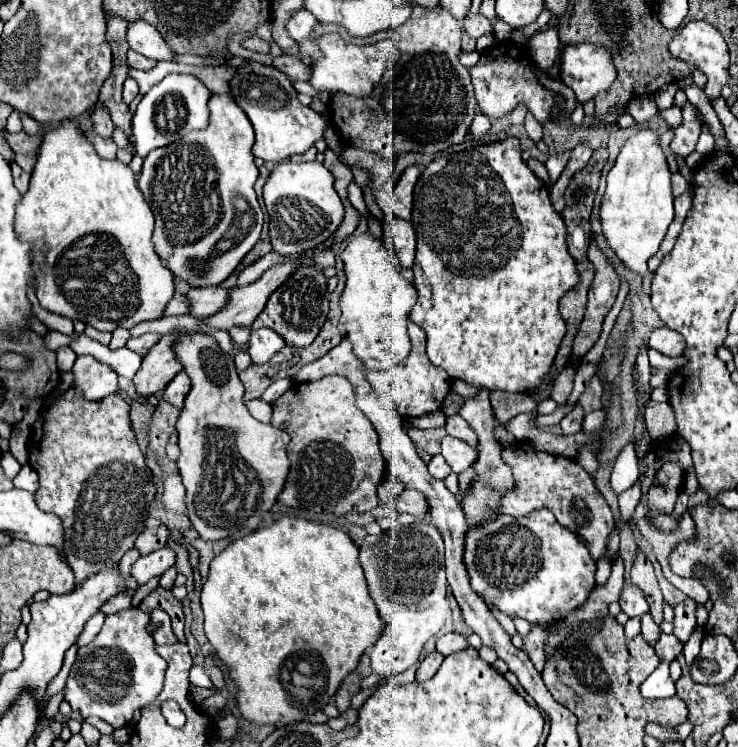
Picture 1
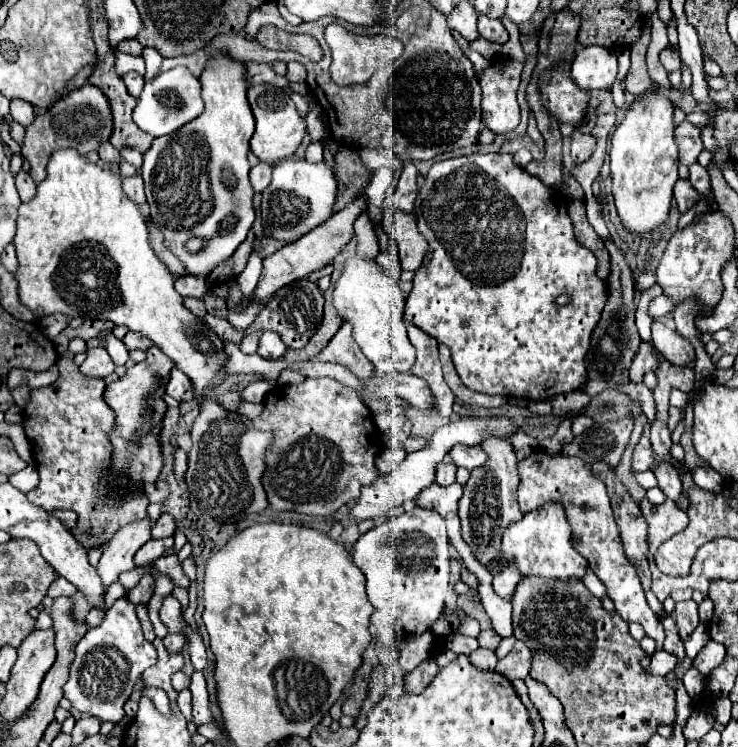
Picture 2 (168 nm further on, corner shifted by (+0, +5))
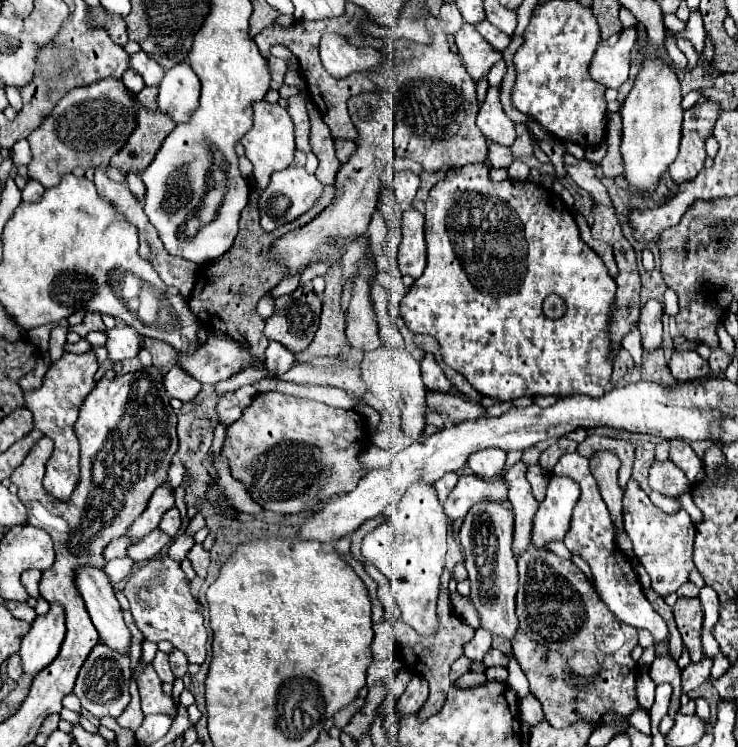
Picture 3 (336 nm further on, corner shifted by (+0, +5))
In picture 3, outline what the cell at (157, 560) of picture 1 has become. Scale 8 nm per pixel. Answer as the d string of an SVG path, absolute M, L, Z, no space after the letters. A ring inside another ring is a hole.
M153 529L139 543L135 543L135 545L129 547L129 557L133 561L149 561L149 559L153 559L169 543L171 543L169 535L165 535L161 529Z

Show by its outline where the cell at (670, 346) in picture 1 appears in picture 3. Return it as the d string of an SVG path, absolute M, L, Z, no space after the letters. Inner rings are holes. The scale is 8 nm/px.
M675 351L669 361L669 371L677 381L695 381L709 375L709 363L695 351Z

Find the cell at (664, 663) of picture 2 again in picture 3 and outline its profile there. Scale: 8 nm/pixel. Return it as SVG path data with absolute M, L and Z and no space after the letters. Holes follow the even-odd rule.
M641 671L637 679L637 701L641 707L649 709L653 705L653 699L655 699L655 683L647 671Z

